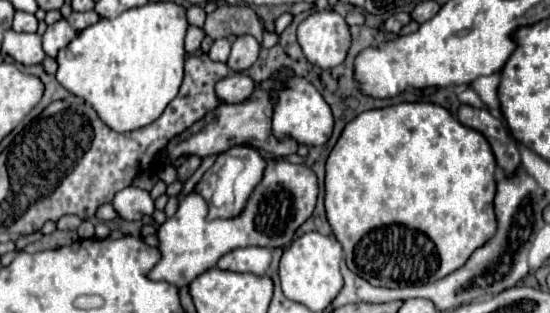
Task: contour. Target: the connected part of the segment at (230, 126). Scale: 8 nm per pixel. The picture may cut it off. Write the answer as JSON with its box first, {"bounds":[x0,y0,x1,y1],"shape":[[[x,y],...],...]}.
{"bounds":[160,90,298,162],"shape":[[[254,90],[252,96],[246,102],[240,104],[226,104],[222,102],[216,110],[208,112],[202,120],[198,120],[194,126],[190,126],[188,130],[184,130],[182,134],[178,134],[162,152],[160,160],[162,162],[174,162],[180,154],[184,156],[214,156],[214,154],[222,154],[226,150],[230,150],[232,146],[238,144],[246,144],[246,146],[254,146],[262,152],[268,154],[268,158],[282,158],[282,156],[290,156],[298,150],[298,142],[294,142],[294,138],[274,138],[274,132],[270,130],[270,118],[274,114],[274,96],[270,90]]]}

